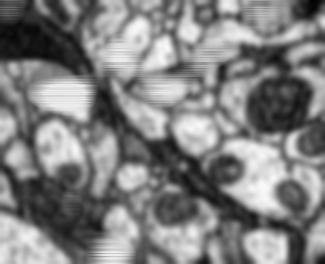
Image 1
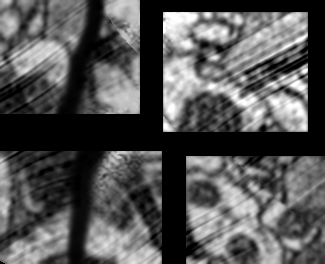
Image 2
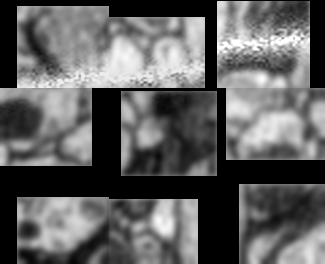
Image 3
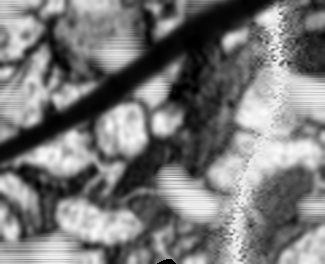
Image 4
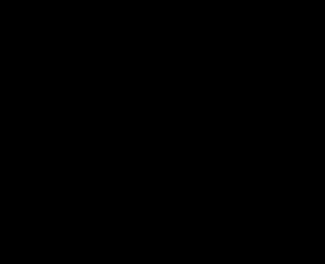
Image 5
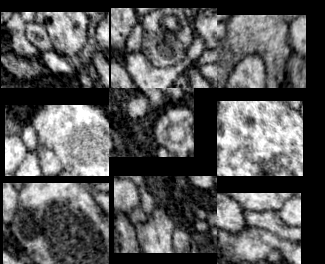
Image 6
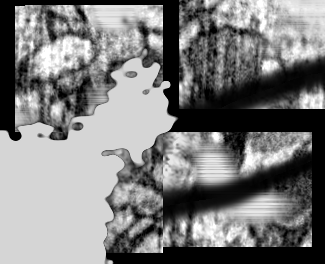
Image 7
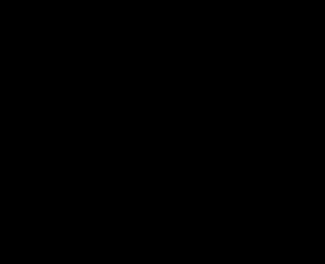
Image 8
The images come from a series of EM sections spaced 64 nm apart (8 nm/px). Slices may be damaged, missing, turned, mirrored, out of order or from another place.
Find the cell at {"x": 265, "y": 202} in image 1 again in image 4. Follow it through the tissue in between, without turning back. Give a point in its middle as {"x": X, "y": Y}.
{"x": 61, "y": 151}

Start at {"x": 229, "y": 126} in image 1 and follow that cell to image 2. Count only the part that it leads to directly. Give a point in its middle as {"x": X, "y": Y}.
{"x": 233, "y": 171}

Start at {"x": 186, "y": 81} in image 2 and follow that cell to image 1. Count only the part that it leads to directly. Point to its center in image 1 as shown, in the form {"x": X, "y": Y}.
{"x": 274, "y": 105}

